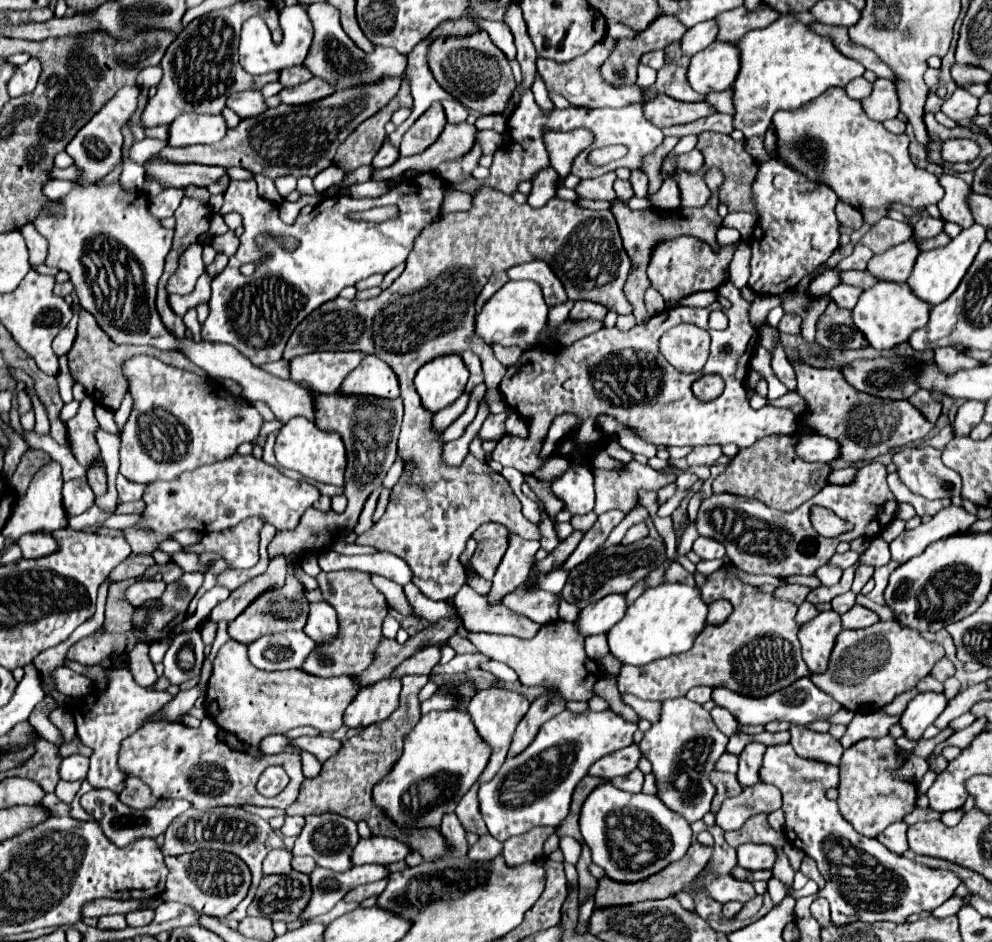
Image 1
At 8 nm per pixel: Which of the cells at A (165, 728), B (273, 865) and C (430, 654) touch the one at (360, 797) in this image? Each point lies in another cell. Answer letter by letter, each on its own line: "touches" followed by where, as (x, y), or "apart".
A: touches (297, 795)
B: apart
C: touches (414, 675)

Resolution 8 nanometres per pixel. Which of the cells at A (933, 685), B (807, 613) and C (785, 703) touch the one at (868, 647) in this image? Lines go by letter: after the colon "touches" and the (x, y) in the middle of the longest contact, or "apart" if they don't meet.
A: touches (921, 679)
B: apart
C: touches (826, 693)

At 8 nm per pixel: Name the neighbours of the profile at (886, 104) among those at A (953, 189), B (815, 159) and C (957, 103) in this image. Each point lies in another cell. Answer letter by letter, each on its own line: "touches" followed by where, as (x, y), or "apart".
A: apart
B: touches (867, 114)
C: apart

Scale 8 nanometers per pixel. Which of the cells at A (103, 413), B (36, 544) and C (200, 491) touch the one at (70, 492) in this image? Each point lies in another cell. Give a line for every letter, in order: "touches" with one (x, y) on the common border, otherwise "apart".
A: apart
B: apart
C: apart

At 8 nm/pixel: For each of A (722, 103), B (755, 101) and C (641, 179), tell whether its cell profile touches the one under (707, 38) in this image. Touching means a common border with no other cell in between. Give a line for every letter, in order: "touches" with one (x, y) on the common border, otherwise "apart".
A: apart
B: apart
C: apart

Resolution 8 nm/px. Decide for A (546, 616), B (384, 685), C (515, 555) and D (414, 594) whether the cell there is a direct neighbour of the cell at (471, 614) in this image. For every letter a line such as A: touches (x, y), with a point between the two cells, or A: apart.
A: touches (519, 613)
B: apart
C: touches (489, 603)
D: touches (457, 611)

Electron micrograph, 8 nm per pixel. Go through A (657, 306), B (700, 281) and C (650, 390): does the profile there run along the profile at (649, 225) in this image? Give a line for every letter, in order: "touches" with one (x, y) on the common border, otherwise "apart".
A: touches (644, 301)
B: touches (673, 238)
C: touches (645, 322)

